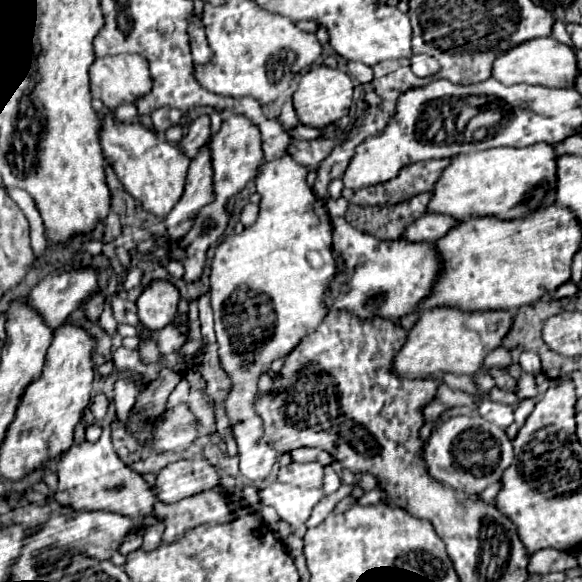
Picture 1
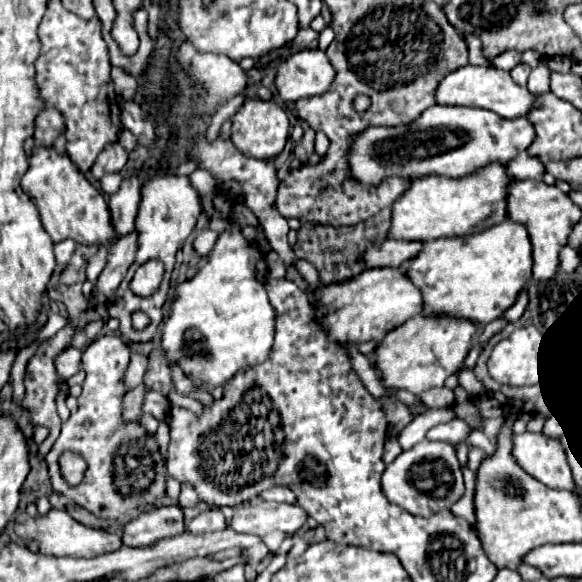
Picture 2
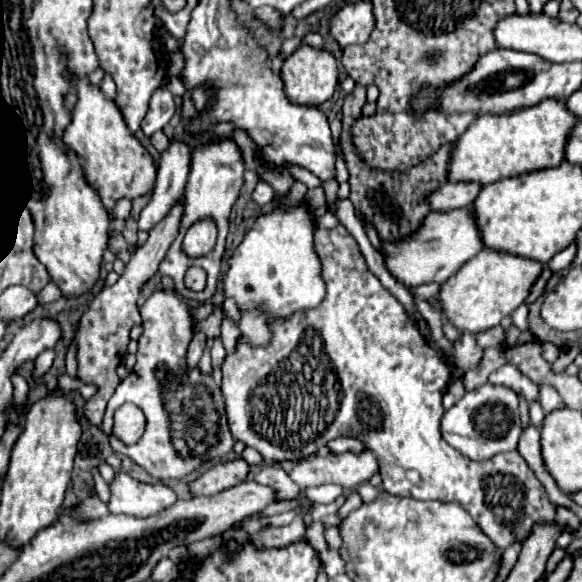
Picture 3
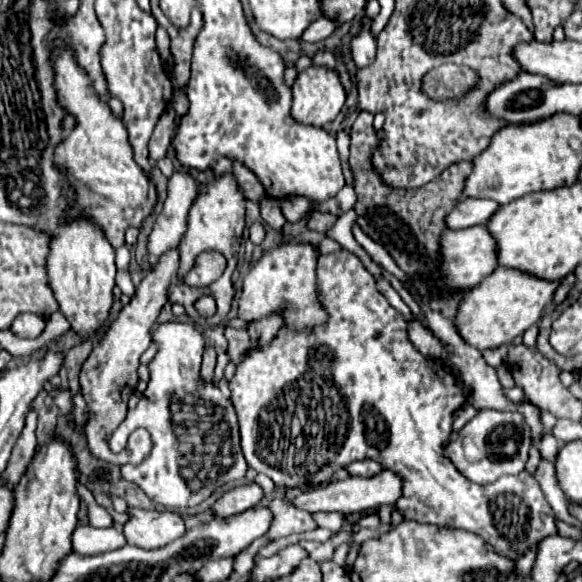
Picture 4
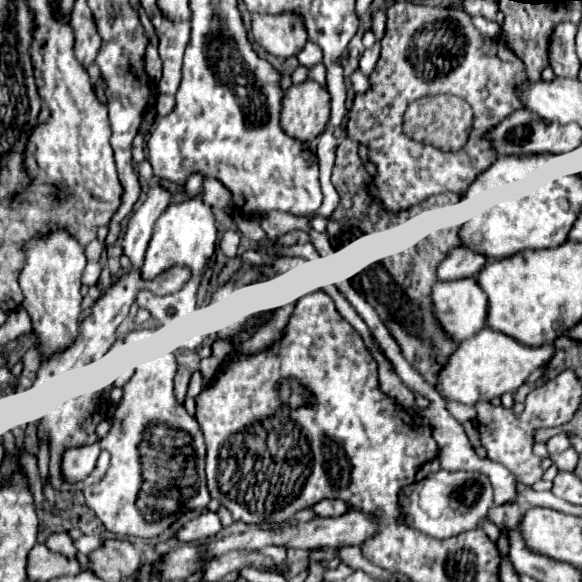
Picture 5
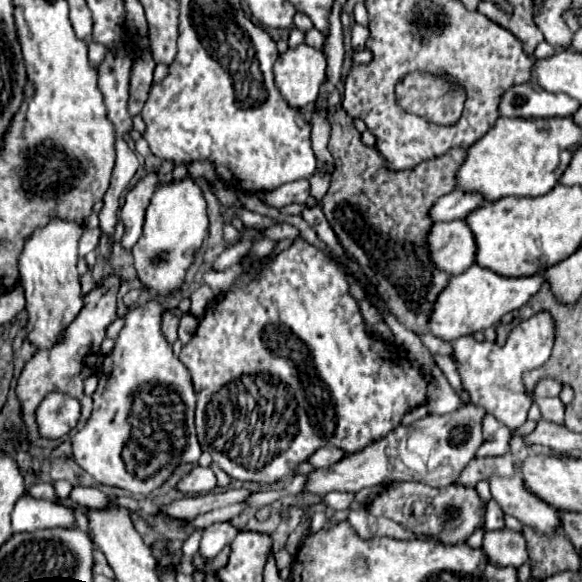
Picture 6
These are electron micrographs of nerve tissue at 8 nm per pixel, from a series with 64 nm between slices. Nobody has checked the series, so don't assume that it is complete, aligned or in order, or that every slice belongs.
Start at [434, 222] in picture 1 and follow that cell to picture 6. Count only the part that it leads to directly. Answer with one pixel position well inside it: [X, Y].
[456, 206]

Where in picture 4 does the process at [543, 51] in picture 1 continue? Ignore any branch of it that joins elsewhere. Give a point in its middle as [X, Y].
[561, 61]

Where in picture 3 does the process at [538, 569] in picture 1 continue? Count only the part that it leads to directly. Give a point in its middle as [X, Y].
[566, 519]

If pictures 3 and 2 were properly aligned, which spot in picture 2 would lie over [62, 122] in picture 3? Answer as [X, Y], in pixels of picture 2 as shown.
[12, 165]

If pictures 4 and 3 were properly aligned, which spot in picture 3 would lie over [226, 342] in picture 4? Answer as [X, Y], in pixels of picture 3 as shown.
[218, 319]

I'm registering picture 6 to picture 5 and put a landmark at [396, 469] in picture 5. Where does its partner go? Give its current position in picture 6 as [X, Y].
[381, 415]

